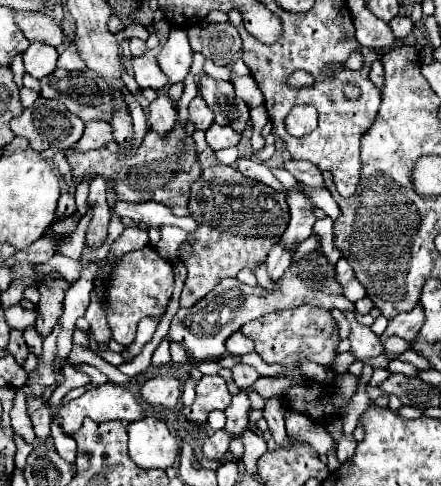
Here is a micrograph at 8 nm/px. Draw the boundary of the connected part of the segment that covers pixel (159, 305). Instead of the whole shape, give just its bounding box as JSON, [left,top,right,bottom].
[107,247,173,347]

